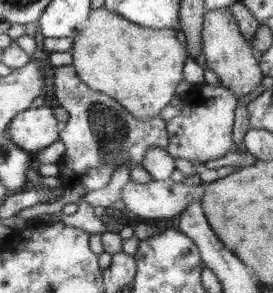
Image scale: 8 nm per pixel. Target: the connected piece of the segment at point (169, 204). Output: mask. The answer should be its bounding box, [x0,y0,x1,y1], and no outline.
[122,179,205,222]

